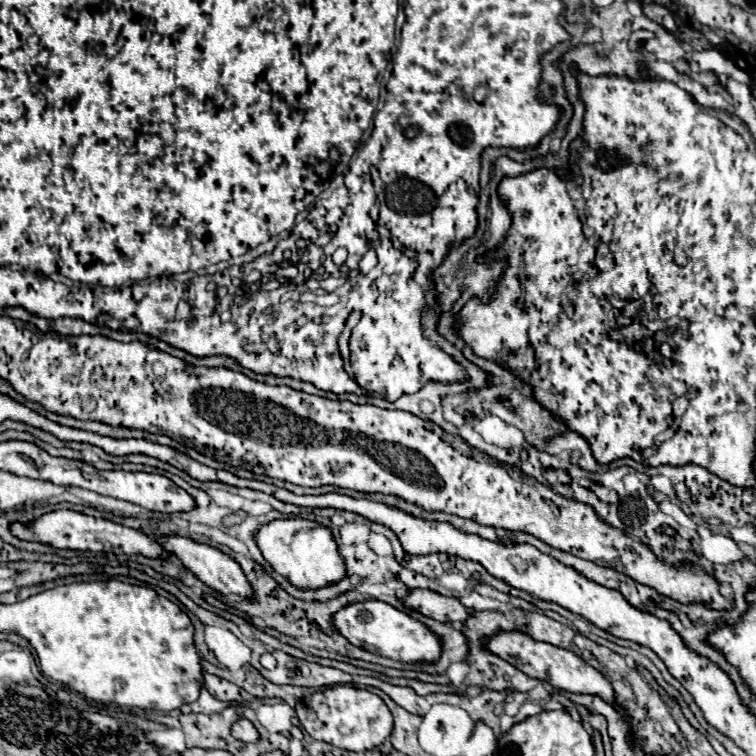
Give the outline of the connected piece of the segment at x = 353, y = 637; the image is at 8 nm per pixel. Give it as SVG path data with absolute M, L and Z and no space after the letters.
M364 601L346 605L334 615L334 627L352 645L402 663L434 663L442 655L442 643L434 631L430 631L424 623L420 623L412 615L394 609L392 605L382 601Z

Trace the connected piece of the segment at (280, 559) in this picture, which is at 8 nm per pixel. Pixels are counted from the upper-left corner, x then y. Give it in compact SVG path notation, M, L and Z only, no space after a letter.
M278 519L262 525L256 543L264 559L276 573L286 577L298 589L322 589L344 579L346 565L338 551L338 543L328 527L308 519Z

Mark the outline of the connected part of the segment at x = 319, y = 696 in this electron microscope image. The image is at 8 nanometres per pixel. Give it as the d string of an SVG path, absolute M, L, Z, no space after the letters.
M334 685L312 693L308 701L300 701L296 705L296 715L300 725L314 739L348 751L368 751L382 745L390 737L394 725L390 709L378 695L352 685Z

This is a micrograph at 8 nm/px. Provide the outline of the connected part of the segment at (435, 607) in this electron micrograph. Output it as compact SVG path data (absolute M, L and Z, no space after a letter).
M416 589L412 593L408 593L404 599L406 607L432 617L436 621L444 621L444 623L454 623L454 625L462 625L466 623L470 611L454 597L444 597L436 591L430 589Z

